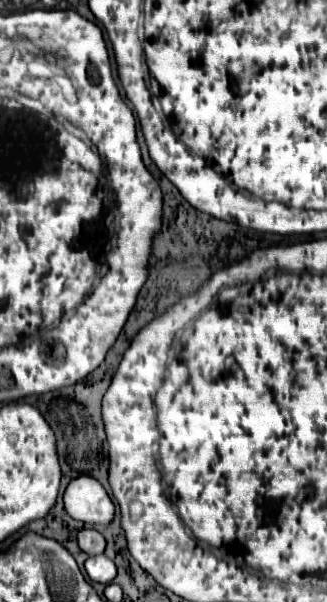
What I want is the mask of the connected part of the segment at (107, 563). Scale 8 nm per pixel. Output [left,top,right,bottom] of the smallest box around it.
[85,554,117,584]

